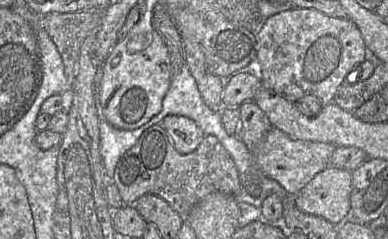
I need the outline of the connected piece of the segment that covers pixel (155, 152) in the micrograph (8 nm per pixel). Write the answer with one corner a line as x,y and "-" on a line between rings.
163,121
147,129
121,156
112,182
118,187
124,205
134,205
141,196
155,194
166,200
184,219
203,197
213,192
237,196
241,189
234,160
216,136
205,135
193,152
181,154
175,149

